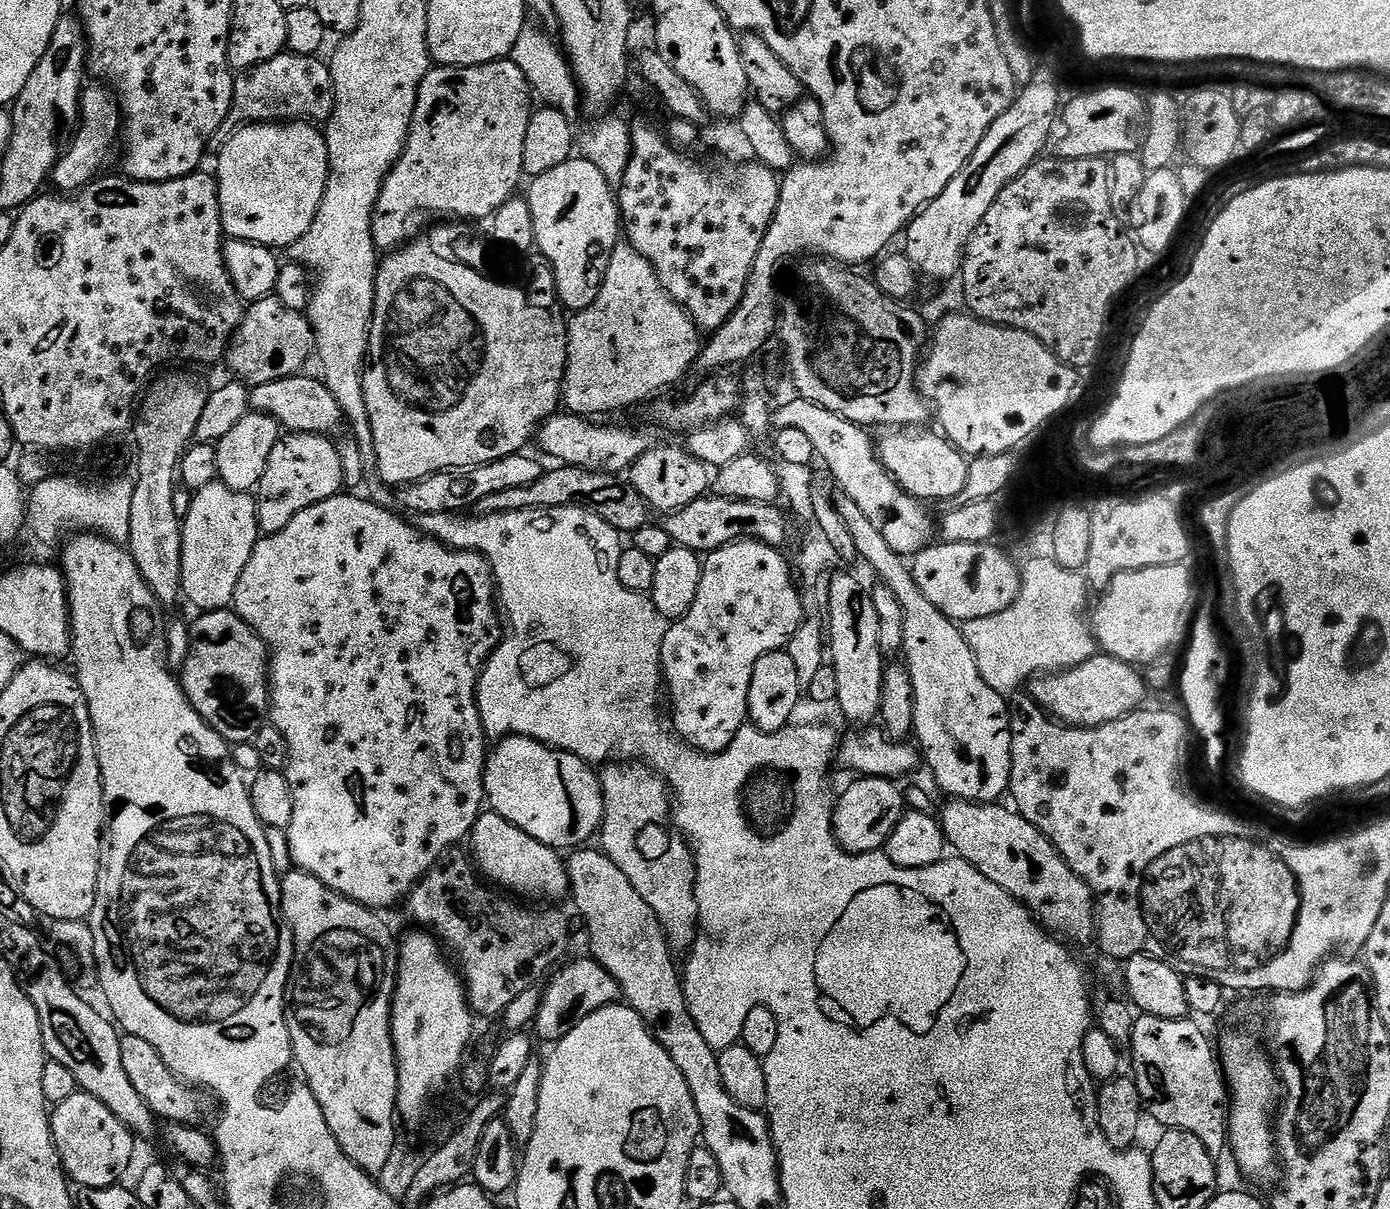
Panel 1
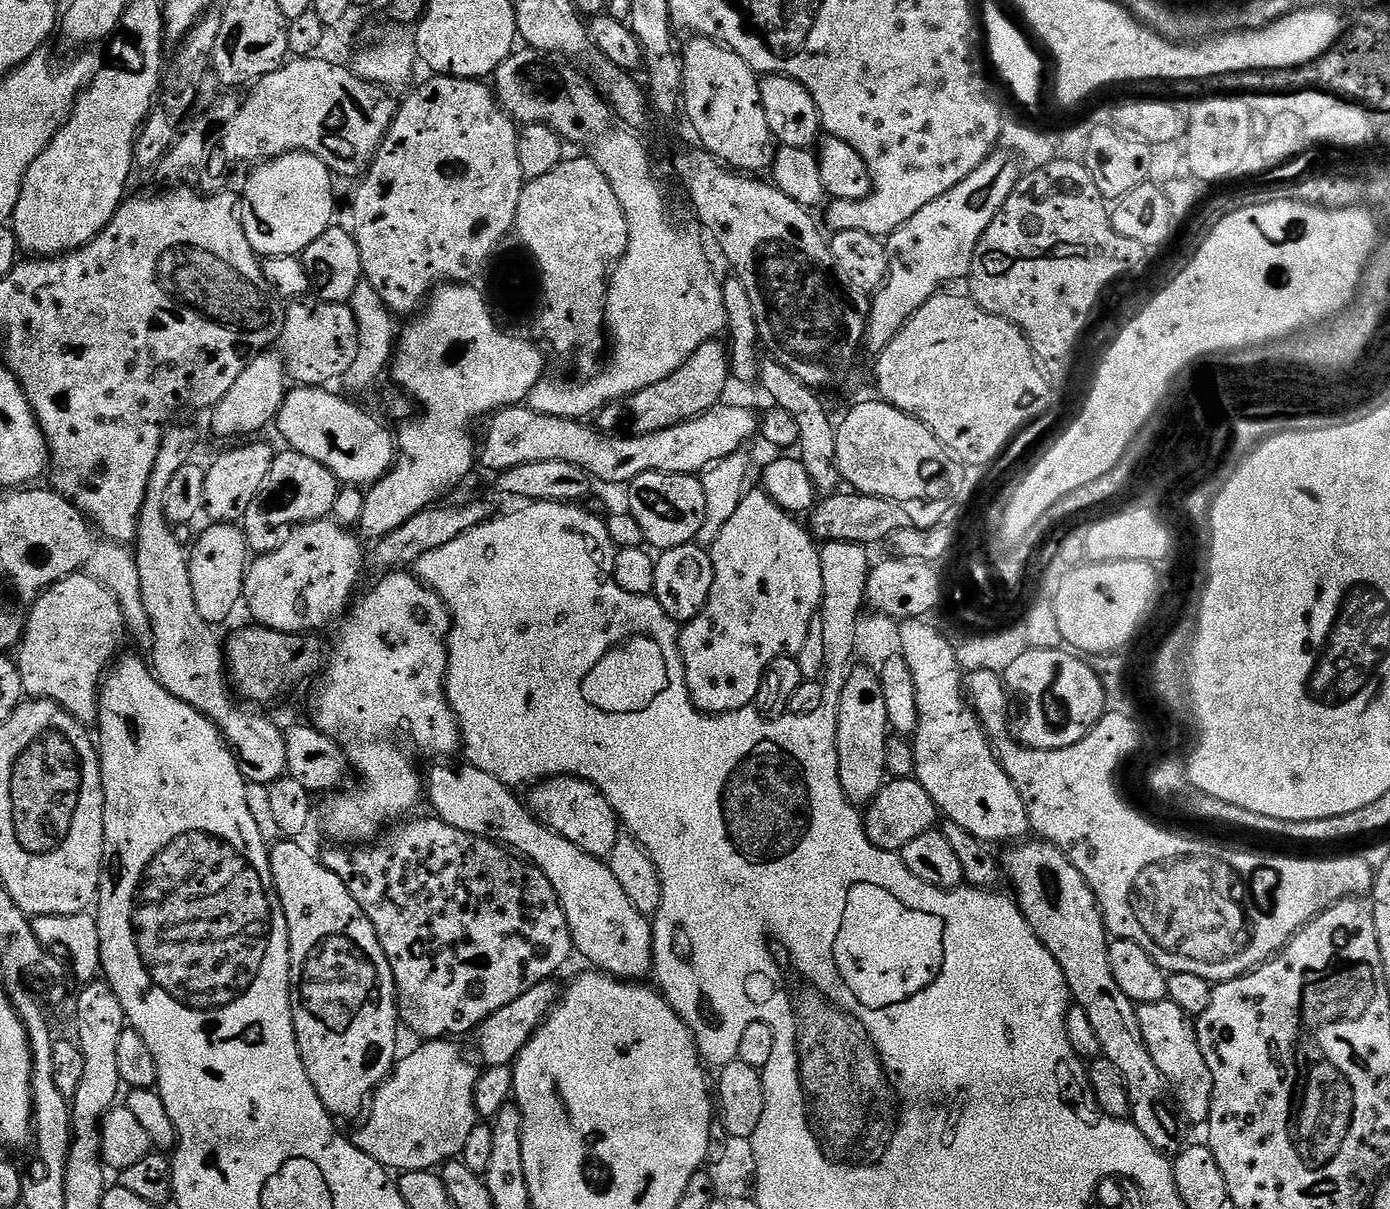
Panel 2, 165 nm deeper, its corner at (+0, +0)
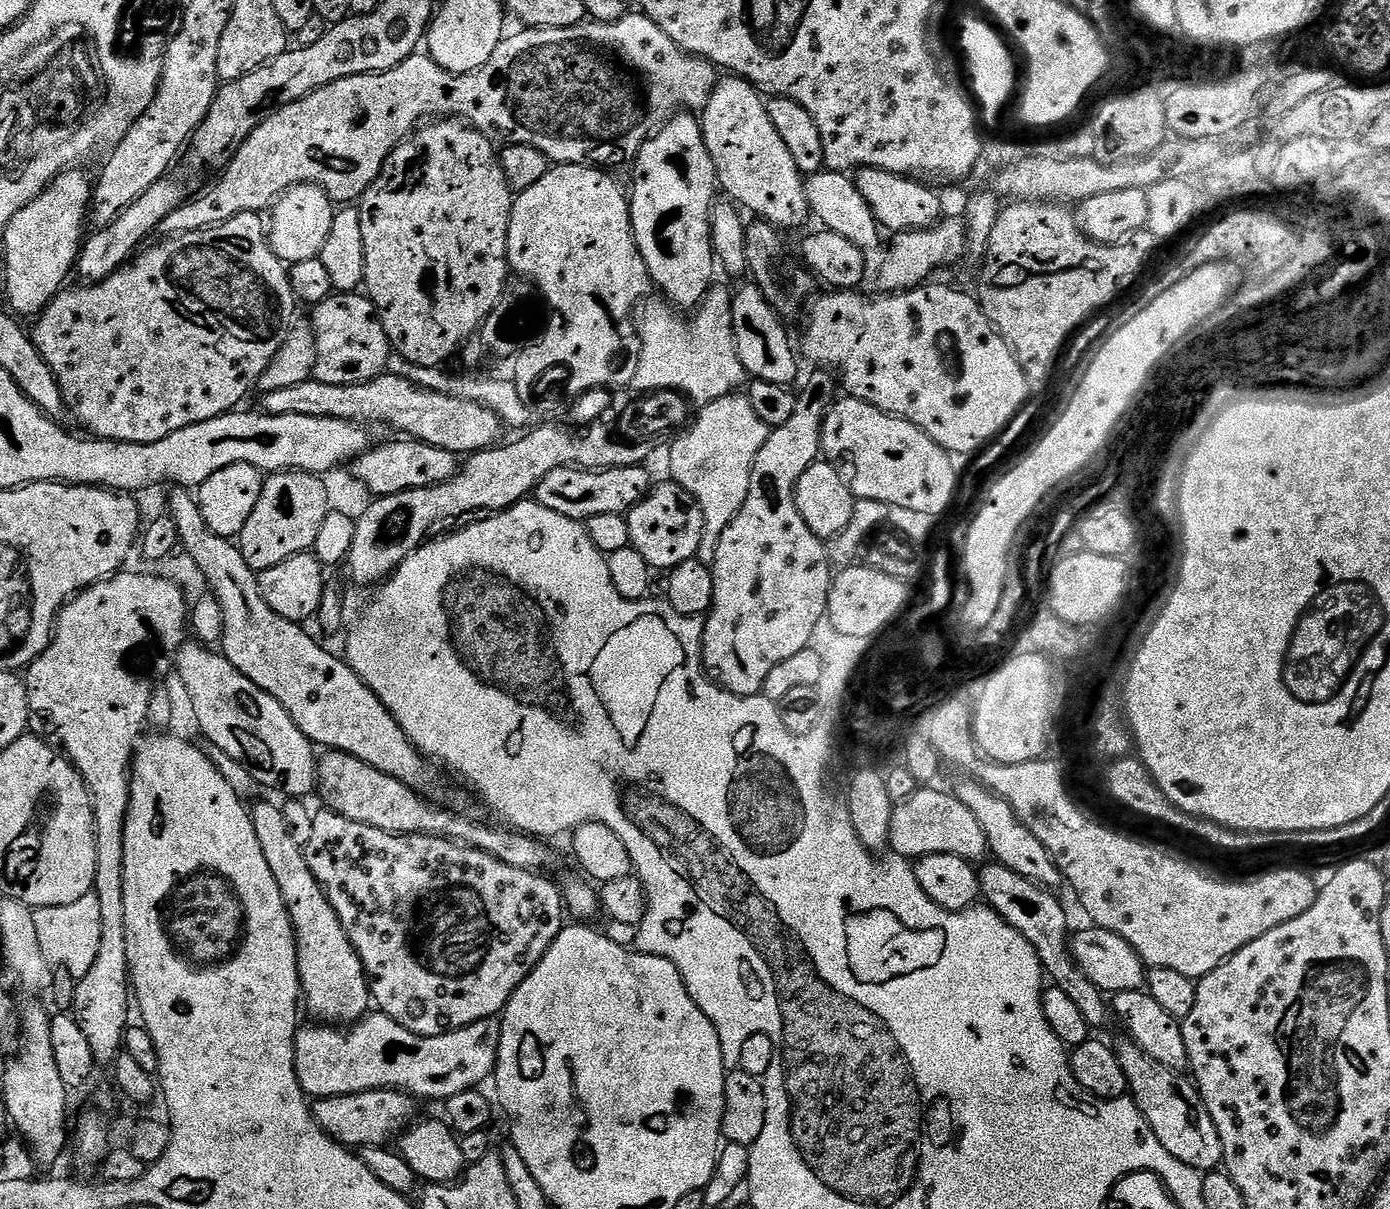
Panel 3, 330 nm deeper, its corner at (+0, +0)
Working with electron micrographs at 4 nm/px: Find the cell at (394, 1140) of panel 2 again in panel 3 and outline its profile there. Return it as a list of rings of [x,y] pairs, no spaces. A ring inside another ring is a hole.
[[[375,1088],[369,1092],[322,1097],[311,1105],[312,1116],[330,1138],[346,1148],[382,1148],[391,1145],[413,1123],[416,1108],[413,1097],[391,1088]]]

